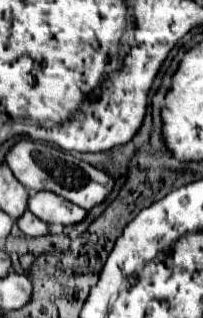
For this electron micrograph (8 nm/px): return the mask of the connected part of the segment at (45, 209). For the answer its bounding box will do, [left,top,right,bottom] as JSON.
[29,192,87,226]

